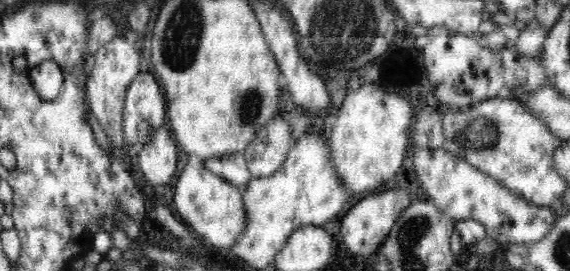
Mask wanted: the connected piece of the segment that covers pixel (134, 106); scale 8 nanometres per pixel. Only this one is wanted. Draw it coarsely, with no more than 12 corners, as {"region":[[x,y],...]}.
{"region":[[139,72],[123,109],[125,143],[145,145],[167,121],[153,73]]}

